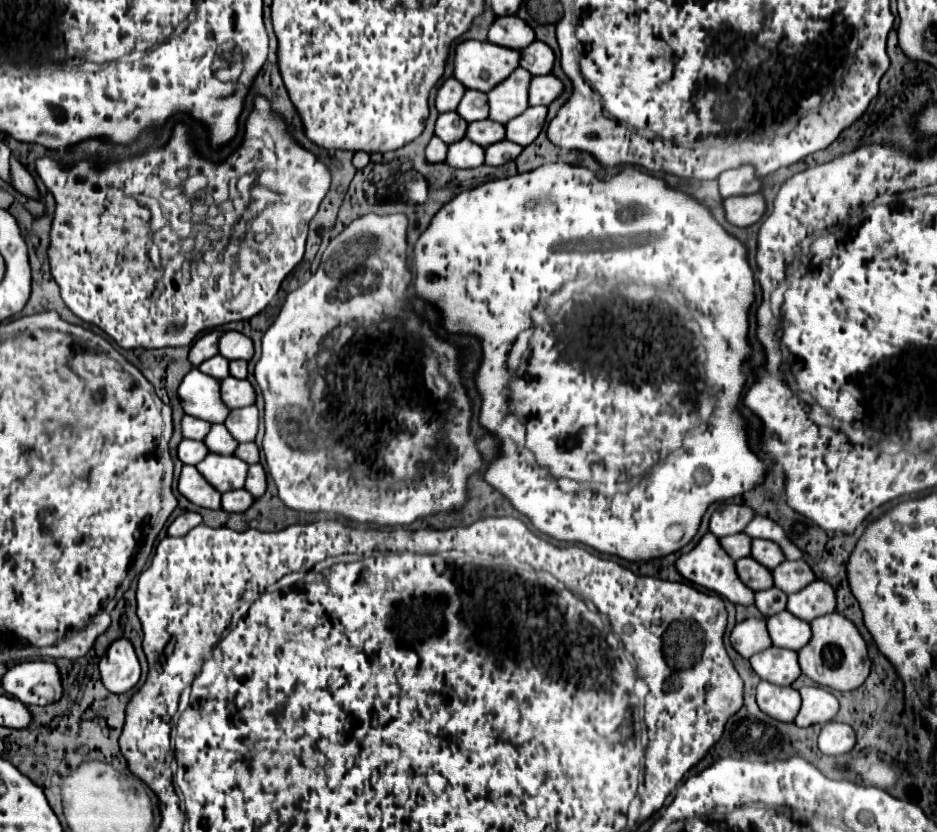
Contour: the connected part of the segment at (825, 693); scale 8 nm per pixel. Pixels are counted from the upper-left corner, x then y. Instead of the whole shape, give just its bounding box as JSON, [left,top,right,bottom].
[794,686,838,726]

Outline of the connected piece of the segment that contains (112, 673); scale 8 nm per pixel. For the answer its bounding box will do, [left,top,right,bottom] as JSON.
[100,638,140,692]

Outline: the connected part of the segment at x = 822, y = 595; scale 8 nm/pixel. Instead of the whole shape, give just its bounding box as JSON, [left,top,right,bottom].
[786,580,836,620]

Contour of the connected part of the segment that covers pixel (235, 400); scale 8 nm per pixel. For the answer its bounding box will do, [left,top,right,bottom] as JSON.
[220,376,256,410]

